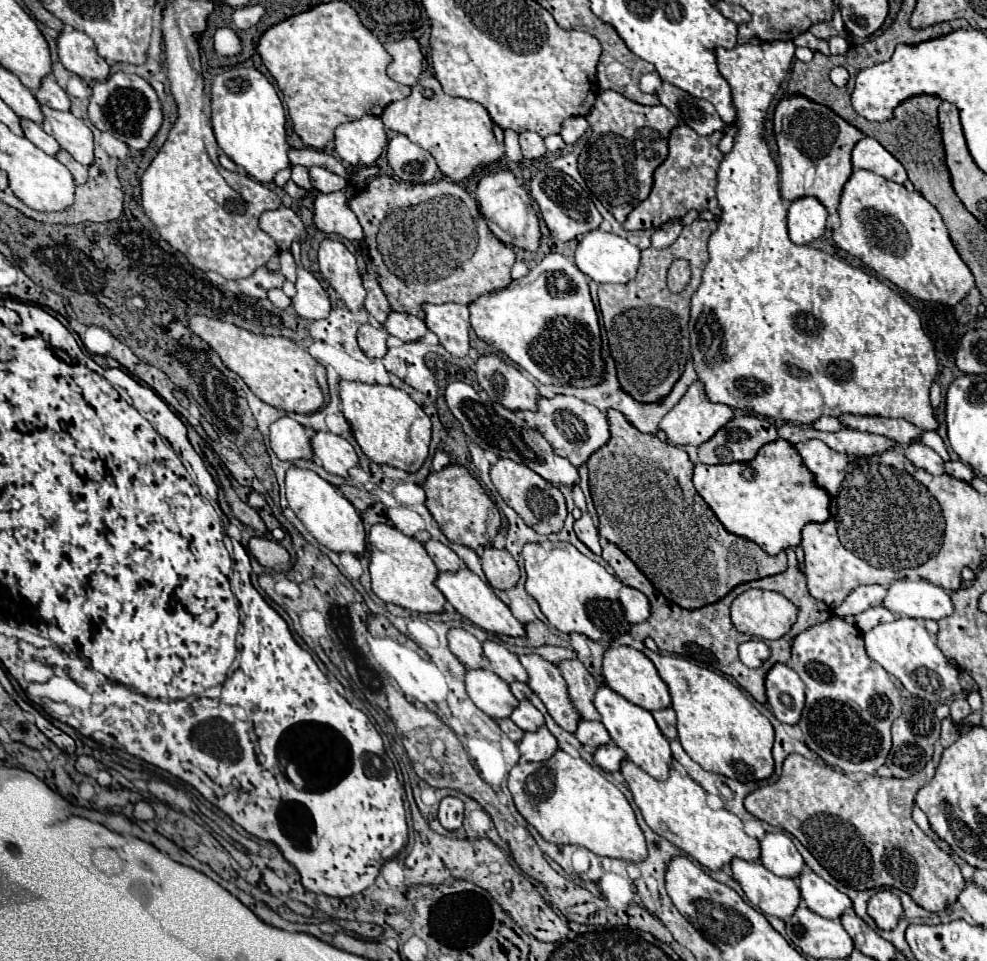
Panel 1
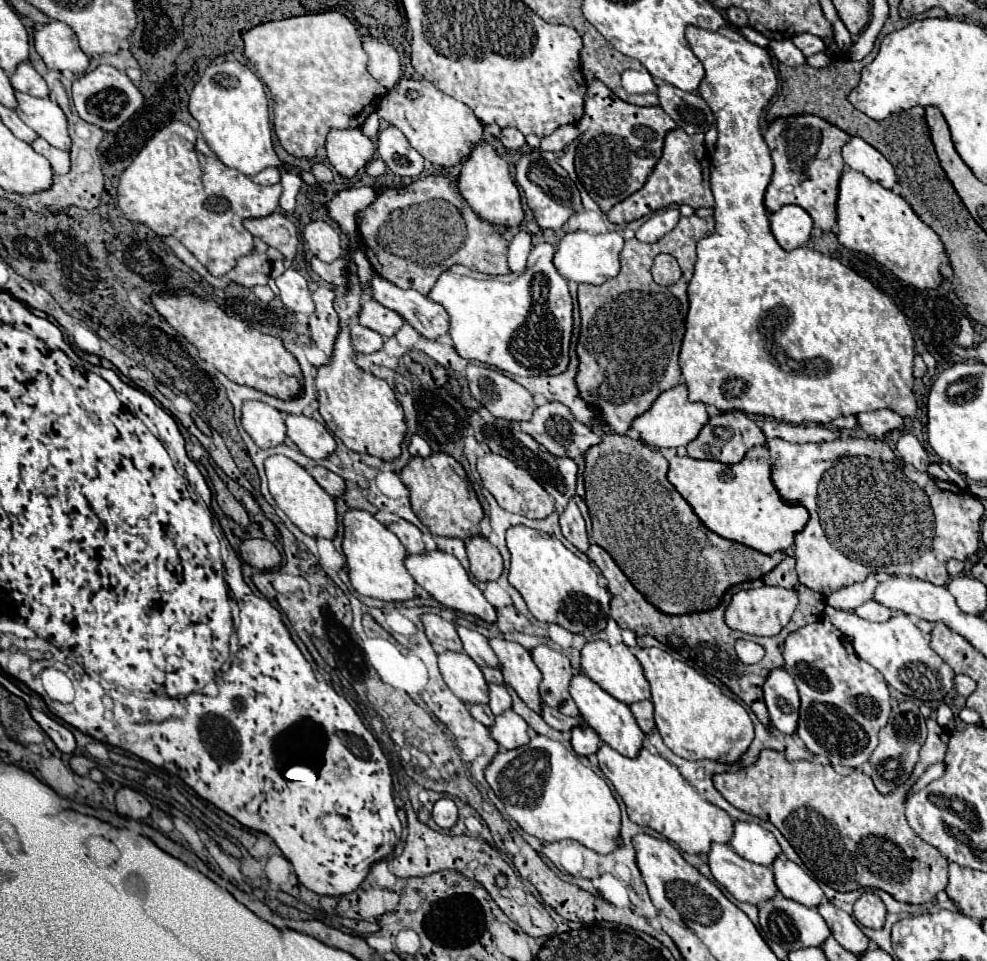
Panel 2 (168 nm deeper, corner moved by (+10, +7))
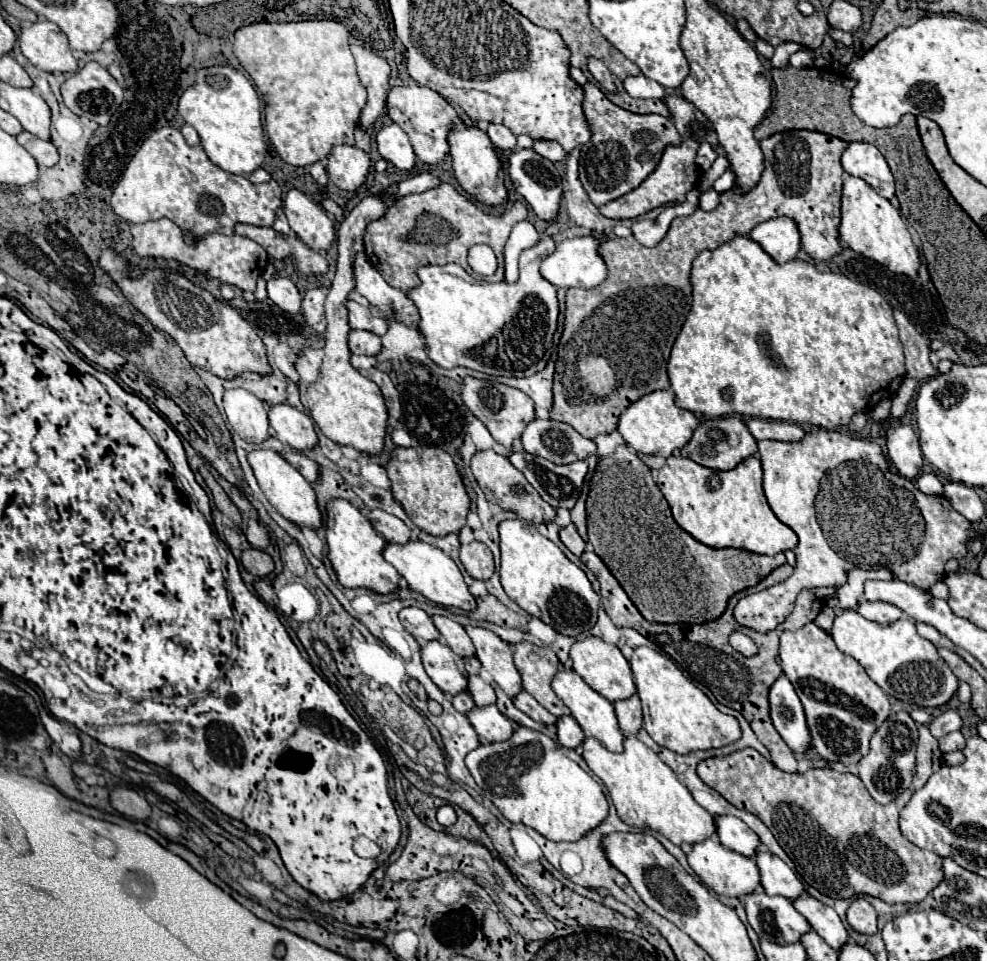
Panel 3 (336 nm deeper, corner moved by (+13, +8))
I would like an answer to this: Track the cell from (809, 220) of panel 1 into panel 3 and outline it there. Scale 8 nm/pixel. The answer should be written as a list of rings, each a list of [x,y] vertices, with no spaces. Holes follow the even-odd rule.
[[[789,217],[765,221],[751,229],[747,237],[761,245],[761,249],[771,255],[777,263],[787,263],[795,259],[799,251],[799,231],[795,221],[791,221]]]

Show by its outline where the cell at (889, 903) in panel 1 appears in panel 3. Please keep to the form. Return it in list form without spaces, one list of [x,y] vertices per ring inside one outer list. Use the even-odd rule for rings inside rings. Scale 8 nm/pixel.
[[[863,897],[855,899],[847,909],[847,923],[863,935],[873,935],[877,931],[877,913]]]

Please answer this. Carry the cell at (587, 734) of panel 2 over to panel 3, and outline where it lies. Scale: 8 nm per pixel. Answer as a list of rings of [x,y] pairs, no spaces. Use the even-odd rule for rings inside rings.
[[[571,715],[557,719],[557,741],[559,741],[559,745],[575,749],[577,745],[583,743],[583,739],[585,739],[585,735],[583,735],[579,723]]]

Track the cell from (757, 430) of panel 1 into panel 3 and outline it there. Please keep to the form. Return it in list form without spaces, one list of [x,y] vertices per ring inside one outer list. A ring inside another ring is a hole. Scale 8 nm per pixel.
[[[719,417],[719,419],[707,419],[705,423],[701,423],[691,441],[681,449],[683,457],[693,459],[695,463],[709,467],[709,469],[717,469],[717,471],[729,471],[733,467],[737,467],[741,461],[745,461],[747,457],[757,455],[757,441],[753,439],[753,435],[749,433],[747,425],[739,419],[739,417]]]

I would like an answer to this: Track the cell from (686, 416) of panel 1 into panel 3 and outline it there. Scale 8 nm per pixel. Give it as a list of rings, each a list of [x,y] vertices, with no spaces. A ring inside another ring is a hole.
[[[653,391],[649,395],[643,395],[621,413],[617,423],[619,435],[631,449],[645,455],[663,455],[663,457],[669,457],[675,449],[681,449],[691,439],[695,427],[697,427],[695,415],[687,409],[675,407],[671,391]]]

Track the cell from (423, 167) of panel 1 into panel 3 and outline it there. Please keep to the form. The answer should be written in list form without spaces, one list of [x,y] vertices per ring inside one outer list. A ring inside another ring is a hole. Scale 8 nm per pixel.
[[[391,123],[377,133],[377,147],[379,153],[397,169],[405,169],[405,171],[413,169],[415,165],[413,147],[409,143],[407,133],[397,123]]]

